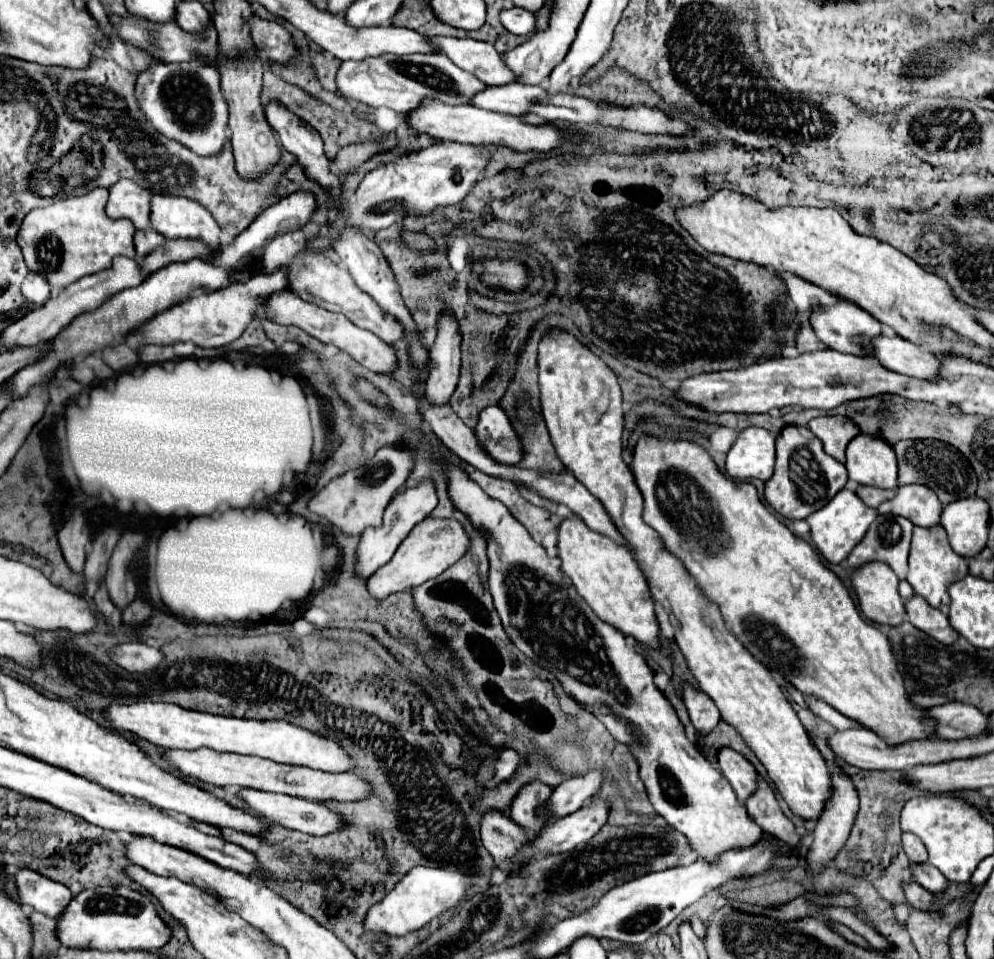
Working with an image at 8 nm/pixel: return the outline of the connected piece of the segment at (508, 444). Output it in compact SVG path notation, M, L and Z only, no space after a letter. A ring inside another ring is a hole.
M488 406L482 410L476 434L480 442L488 446L488 454L492 454L498 462L518 464L524 458L522 442L500 406Z

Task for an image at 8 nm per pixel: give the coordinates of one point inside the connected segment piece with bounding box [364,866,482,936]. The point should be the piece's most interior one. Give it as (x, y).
(424, 893)

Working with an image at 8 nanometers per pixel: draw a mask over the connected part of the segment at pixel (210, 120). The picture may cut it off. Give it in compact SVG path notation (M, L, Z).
M200 60L184 64L156 64L138 76L136 96L140 98L150 124L158 132L182 142L200 156L212 156L222 150L228 136L228 104L224 102L218 80L218 68L204 66Z

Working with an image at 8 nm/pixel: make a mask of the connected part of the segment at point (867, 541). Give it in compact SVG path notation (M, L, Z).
M878 516L868 528L860 544L850 552L850 568L858 568L872 560L890 564L900 580L908 574L908 548L914 524L900 516Z

